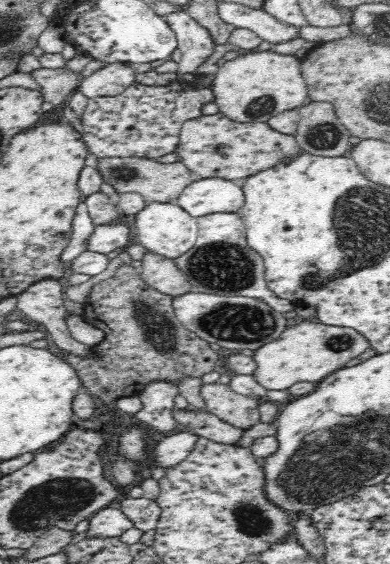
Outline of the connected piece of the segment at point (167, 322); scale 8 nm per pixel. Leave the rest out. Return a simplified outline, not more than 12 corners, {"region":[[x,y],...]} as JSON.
{"region":[[120,265],[83,318],[103,331],[65,353],[83,391],[115,409],[150,381],[219,369],[170,295]]}

